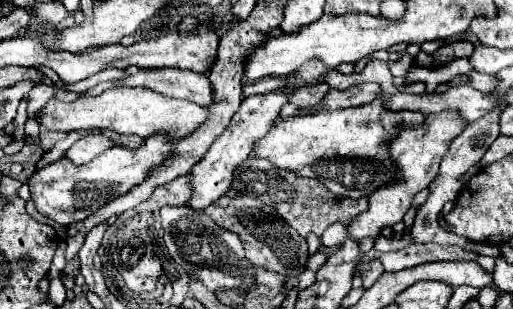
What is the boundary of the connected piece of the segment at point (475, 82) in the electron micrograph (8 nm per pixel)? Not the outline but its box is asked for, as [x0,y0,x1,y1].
[463,72,497,92]

